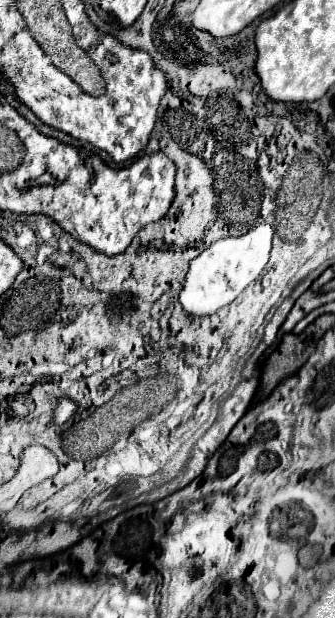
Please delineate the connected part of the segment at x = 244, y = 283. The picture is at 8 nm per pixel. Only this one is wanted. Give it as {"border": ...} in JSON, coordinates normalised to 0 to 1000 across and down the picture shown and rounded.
{"border":[[[773,362],[725,382],[678,382],[636,392],[564,430],[558,453],[540,469],[540,495],[564,511],[642,508],[654,498],[690,492],[797,430],[809,408],[815,366]]]}

